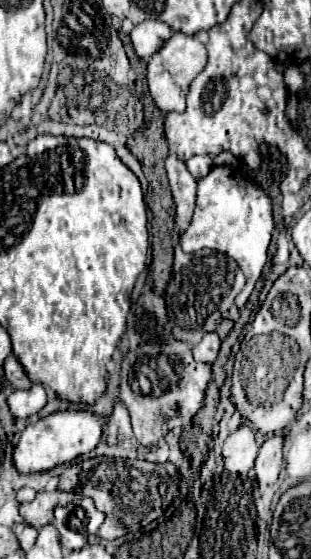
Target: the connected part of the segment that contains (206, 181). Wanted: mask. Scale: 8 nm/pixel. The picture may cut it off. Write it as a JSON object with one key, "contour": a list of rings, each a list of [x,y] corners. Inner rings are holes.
{"contour":[[[212,167],[212,171],[198,179],[198,199],[190,225],[180,233],[180,247],[184,253],[200,249],[214,249],[230,255],[246,275],[246,287],[236,297],[236,307],[244,307],[262,269],[268,261],[268,245],[274,231],[272,197],[258,185],[246,181],[230,167]]]}

